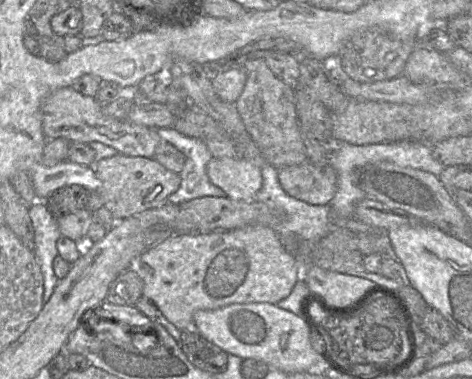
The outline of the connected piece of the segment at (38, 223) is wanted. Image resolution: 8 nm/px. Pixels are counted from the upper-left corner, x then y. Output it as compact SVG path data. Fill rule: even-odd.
M35 202L28 206L28 212L34 229L34 253L43 275L43 302L47 303L59 282L53 270L53 260L58 254L56 244L61 232L56 218L44 203Z

